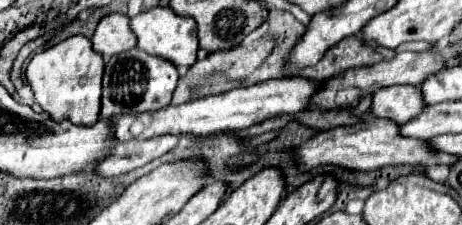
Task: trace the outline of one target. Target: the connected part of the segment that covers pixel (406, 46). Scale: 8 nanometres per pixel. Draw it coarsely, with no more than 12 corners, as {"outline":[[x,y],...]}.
{"outline":[[423,41],[407,42],[394,49],[400,51],[420,52],[428,50],[431,43]]}

